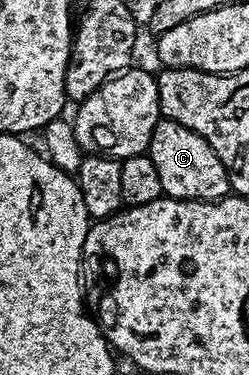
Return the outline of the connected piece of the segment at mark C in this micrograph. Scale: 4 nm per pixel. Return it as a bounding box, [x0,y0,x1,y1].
[147,120,230,201]

